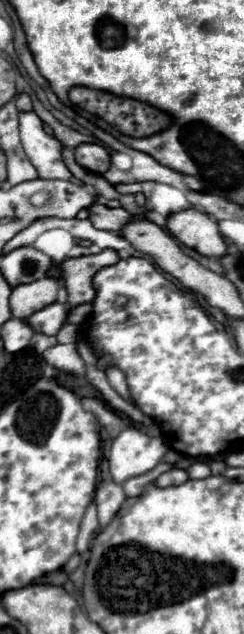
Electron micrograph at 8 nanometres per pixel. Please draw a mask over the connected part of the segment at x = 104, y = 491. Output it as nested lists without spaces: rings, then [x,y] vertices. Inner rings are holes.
[[[112,479],[98,483],[94,503],[98,507],[100,527],[104,527],[104,525],[108,525],[112,521],[112,517],[116,515],[116,511],[120,509],[120,505],[122,505],[124,499],[126,499],[126,493],[124,493],[122,485],[112,483]]]

